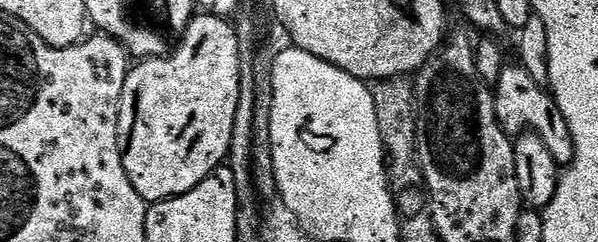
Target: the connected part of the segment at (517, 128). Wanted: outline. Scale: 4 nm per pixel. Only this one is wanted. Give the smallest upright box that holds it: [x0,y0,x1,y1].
[494,66,576,166]

